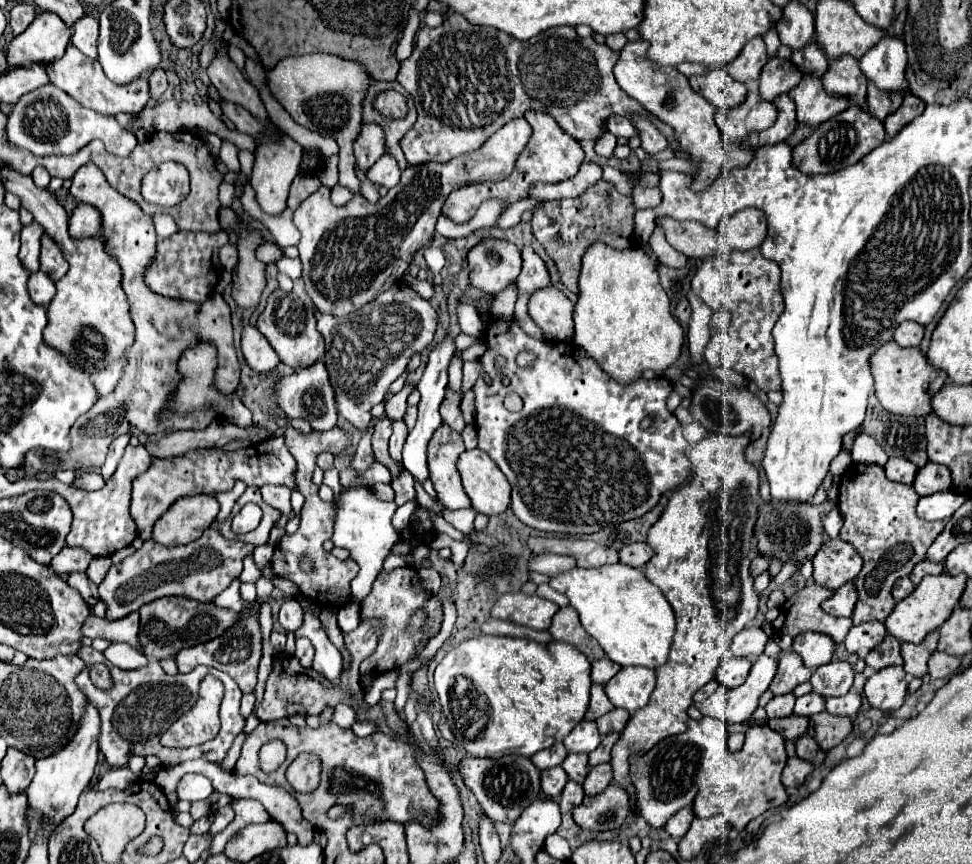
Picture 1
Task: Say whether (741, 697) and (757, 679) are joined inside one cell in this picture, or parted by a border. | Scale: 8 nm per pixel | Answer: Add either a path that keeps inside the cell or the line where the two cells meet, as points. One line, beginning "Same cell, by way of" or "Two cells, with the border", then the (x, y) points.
Same cell, by way of (750, 691)

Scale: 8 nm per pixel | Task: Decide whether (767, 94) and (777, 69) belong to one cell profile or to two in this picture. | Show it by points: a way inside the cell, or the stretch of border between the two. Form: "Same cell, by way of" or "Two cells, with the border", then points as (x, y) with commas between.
Same cell, by way of (773, 82)

